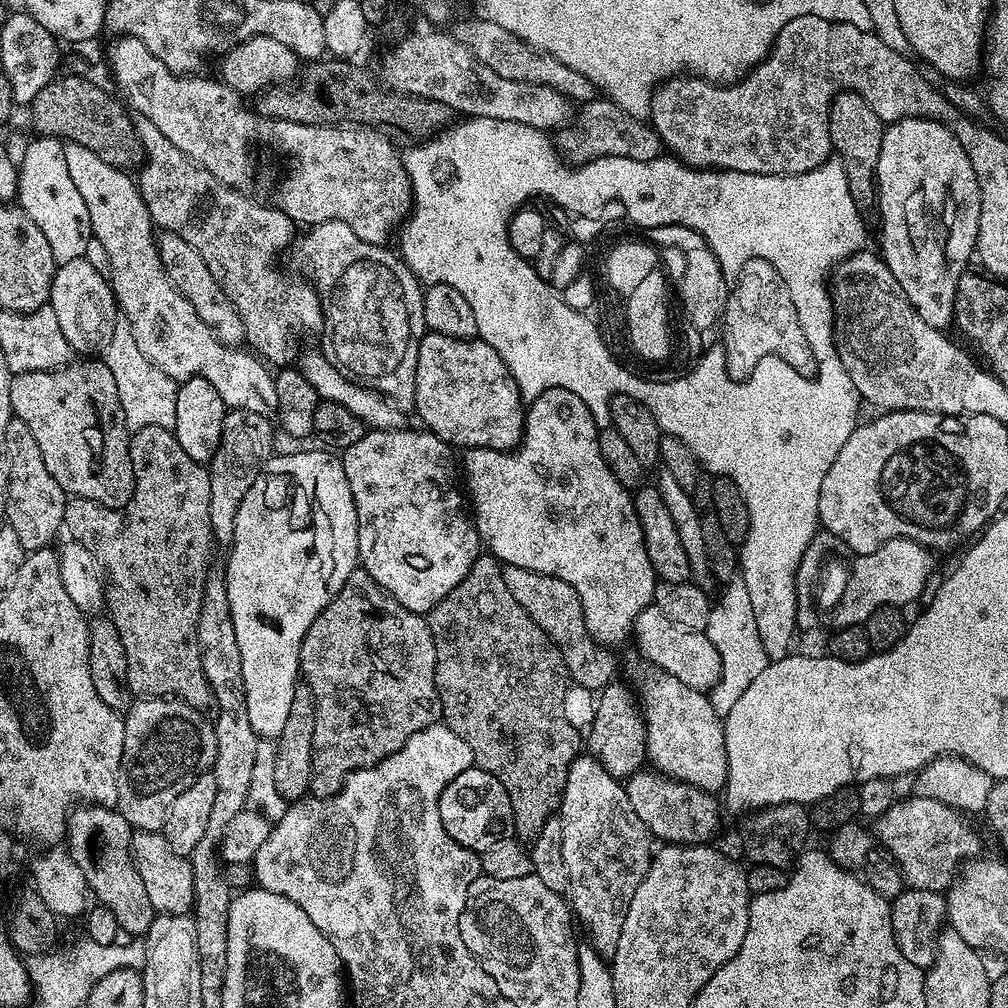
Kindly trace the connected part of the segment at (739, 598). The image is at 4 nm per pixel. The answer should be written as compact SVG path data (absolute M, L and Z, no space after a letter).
M737 572L725 581L725 588L718 600L713 603L709 621L705 628L707 637L719 652L720 681L708 693L715 713L724 719L730 714L731 708L742 698L743 691L754 682L770 662L762 638L759 637L755 623L754 609L751 606L745 582Z

